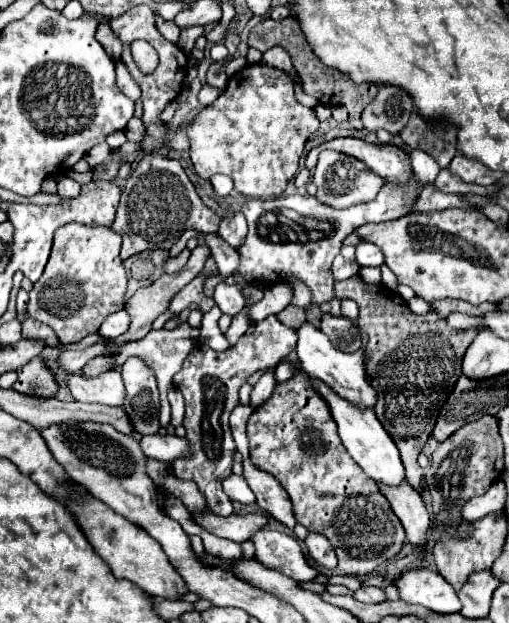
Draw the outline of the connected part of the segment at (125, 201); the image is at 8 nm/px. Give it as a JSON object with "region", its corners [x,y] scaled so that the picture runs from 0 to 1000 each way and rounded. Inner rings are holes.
{"region":[[[285,249],[269,262],[269,271],[250,284],[218,368],[242,384],[238,416],[246,419],[293,400],[336,400],[367,368],[426,374],[430,358],[434,348],[399,326],[352,258],[297,255],[297,249]]]}

